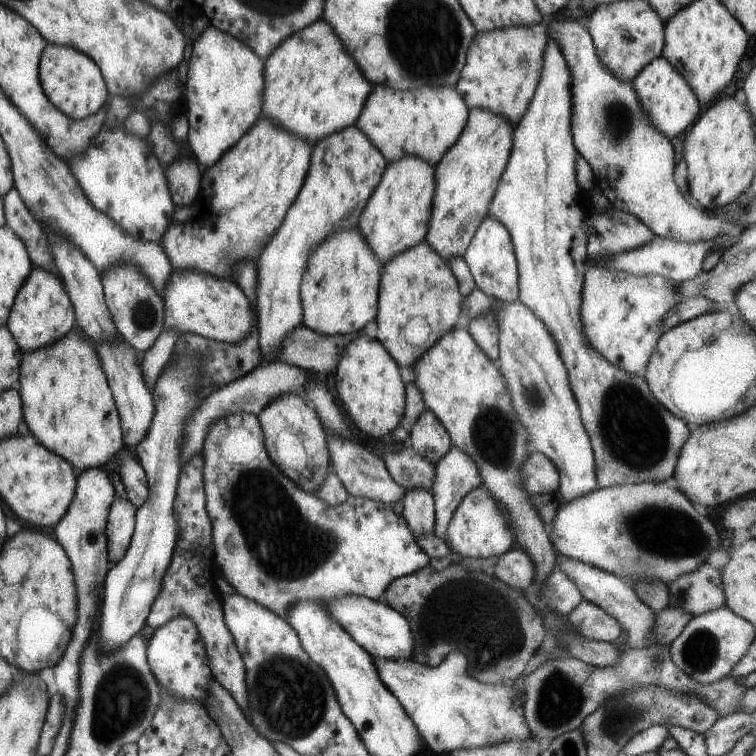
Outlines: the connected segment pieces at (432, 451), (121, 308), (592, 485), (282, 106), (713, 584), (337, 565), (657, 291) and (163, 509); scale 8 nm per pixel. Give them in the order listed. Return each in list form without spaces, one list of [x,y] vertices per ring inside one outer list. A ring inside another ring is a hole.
[[[428,408],[419,415],[408,433],[407,445],[418,454],[423,454],[433,465],[438,464],[440,458],[452,447],[446,427]]]
[[[122,262],[122,266],[110,266],[110,270],[102,272],[101,281],[117,332],[139,353],[150,350],[158,334],[165,328],[164,304],[160,294],[154,290],[142,270],[138,270],[138,266],[130,266],[126,262]]]
[[[482,289],[473,290],[466,298],[461,300],[460,316],[456,325],[459,329],[466,329],[467,324],[472,318],[478,318],[480,314],[492,314],[498,318],[496,326],[500,328],[498,336],[499,358],[496,360],[500,368],[500,374],[506,382],[506,390],[510,390],[510,400],[514,404],[514,412],[522,426],[528,432],[528,447],[531,452],[539,452],[548,456],[556,465],[559,472],[559,492],[560,502],[568,504],[574,498],[580,498],[592,490],[598,489],[596,482],[596,460],[594,458],[592,443],[588,432],[584,428],[581,419],[580,407],[572,392],[565,363],[560,358],[558,352],[558,342],[554,340],[554,334],[548,330],[546,322],[537,314],[534,314],[530,308],[520,301],[504,302],[500,308],[496,308],[494,297],[488,296],[482,292]]]
[[[316,20],[285,38],[263,63],[266,86],[262,114],[316,144],[322,136],[354,124],[372,90],[372,82],[364,78],[326,20]]]
[[[707,562],[690,574],[678,576],[667,588],[670,609],[680,608],[694,617],[725,604],[722,574]]]
[[[236,412],[234,416],[228,416],[228,418],[220,420],[212,428],[210,440],[208,438],[204,440],[200,456],[203,457],[202,468],[206,493],[206,510],[212,521],[212,542],[214,542],[214,564],[216,570],[218,573],[221,573],[224,580],[229,582],[238,594],[258,602],[260,606],[272,610],[274,614],[278,614],[284,620],[288,620],[290,606],[294,606],[294,602],[298,602],[298,600],[330,598],[334,600],[334,598],[342,598],[342,596],[354,594],[354,596],[380,601],[384,590],[395,578],[412,574],[415,570],[420,570],[420,568],[428,565],[430,562],[428,554],[422,552],[420,544],[416,542],[415,536],[412,534],[408,522],[406,522],[406,518],[403,515],[396,514],[394,509],[392,509],[392,504],[382,504],[382,502],[376,502],[376,500],[370,500],[370,498],[349,495],[346,502],[338,506],[328,506],[326,502],[322,502],[315,494],[306,494],[304,490],[298,488],[270,458],[266,448],[264,432],[262,426],[260,426],[260,420],[254,414]]]
[[[600,268],[586,270],[580,316],[590,346],[622,370],[644,378],[652,353],[664,334],[662,322],[666,322],[666,314],[682,302],[674,290],[678,290],[678,282],[658,274],[632,276],[626,272],[612,274]]]
[[[184,358],[174,366],[164,368],[156,388],[156,416],[142,438],[133,448],[146,471],[150,494],[146,502],[136,512],[136,528],[128,552],[124,558],[108,572],[108,582],[104,584],[104,604],[102,604],[102,624],[98,632],[98,648],[104,652],[114,652],[126,646],[126,642],[144,628],[154,599],[160,592],[162,574],[174,554],[178,542],[178,522],[174,518],[174,500],[179,474],[182,471],[182,422],[190,410],[196,410],[200,400],[194,394],[198,388],[198,364],[192,358]]]

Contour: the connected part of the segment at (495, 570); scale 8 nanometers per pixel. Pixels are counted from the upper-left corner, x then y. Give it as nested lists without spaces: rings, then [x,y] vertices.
[[[512,548],[499,556],[489,574],[504,584],[523,591],[523,588],[534,582],[534,562],[524,550]]]

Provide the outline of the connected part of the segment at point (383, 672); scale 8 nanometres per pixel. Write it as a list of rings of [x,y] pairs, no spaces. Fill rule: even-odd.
[[[450,652],[438,666],[424,666],[413,660],[374,658],[378,678],[400,701],[412,718],[421,738],[435,753],[472,750],[508,740],[533,738],[526,724],[522,692],[512,686],[478,682],[469,675],[468,660],[461,652]]]

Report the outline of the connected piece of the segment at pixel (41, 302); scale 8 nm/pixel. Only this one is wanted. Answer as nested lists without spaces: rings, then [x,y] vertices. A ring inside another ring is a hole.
[[[34,266],[30,276],[16,294],[8,320],[10,334],[17,339],[21,351],[32,354],[36,348],[56,342],[58,338],[62,338],[62,334],[66,336],[76,326],[76,322],[74,305],[64,288],[64,282],[56,274],[40,266]]]

